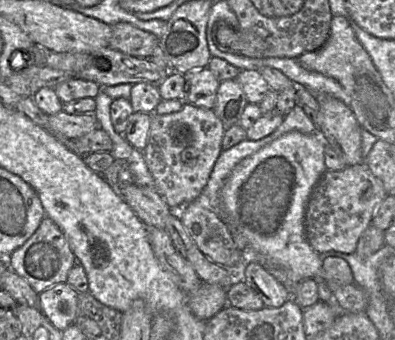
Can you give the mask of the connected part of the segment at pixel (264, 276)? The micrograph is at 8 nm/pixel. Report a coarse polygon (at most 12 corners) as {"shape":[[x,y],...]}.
{"shape":[[257,261],[246,263],[242,281],[265,307],[291,298],[287,289]]}

